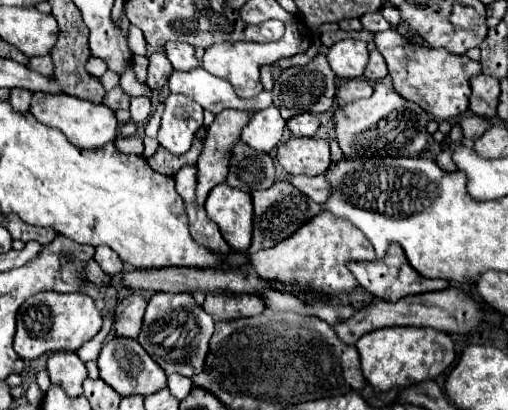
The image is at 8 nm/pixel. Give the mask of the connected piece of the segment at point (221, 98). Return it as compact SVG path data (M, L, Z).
M195 67L187 73L173 71L169 77L169 91L191 97L211 113L219 113L223 109L261 111L271 105L269 91L261 91L257 97L251 97L251 99L241 99L227 79L215 77L203 71L201 67Z

